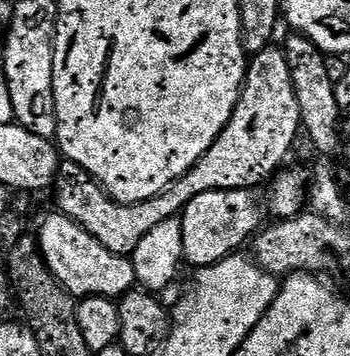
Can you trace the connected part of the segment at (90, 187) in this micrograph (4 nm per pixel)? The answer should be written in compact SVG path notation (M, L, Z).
M275 45L266 47L250 60L247 79L229 125L225 125L201 161L197 161L197 165L193 165L193 169L189 169L189 173L182 175L172 187L144 203L119 203L85 169L81 169L81 165L63 161L53 188L58 214L77 221L77 225L101 241L109 253L129 257L137 245L141 245L145 233L166 219L176 218L193 197L206 191L245 191L255 189L258 183L266 184L286 164L283 162L295 138L301 135L301 128L301 109L298 108L286 53Z

